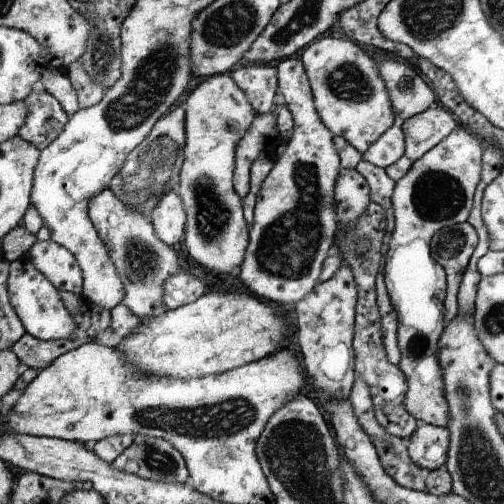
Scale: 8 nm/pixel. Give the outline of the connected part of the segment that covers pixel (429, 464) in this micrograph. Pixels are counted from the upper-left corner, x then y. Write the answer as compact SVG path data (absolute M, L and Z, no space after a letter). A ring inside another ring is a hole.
M419 424L409 438L406 457L423 471L429 472L444 467L449 454L449 430L446 427Z

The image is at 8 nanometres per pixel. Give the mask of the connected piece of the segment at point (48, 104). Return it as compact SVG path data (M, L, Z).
M32 92L25 98L29 114L19 130L19 135L44 150L56 141L69 122L69 114L57 98L48 92Z

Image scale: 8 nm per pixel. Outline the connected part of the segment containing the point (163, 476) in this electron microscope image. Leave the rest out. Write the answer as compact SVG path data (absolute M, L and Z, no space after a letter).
M135 435L133 444L111 464L117 471L163 483L186 483L189 469L173 443L148 435Z

